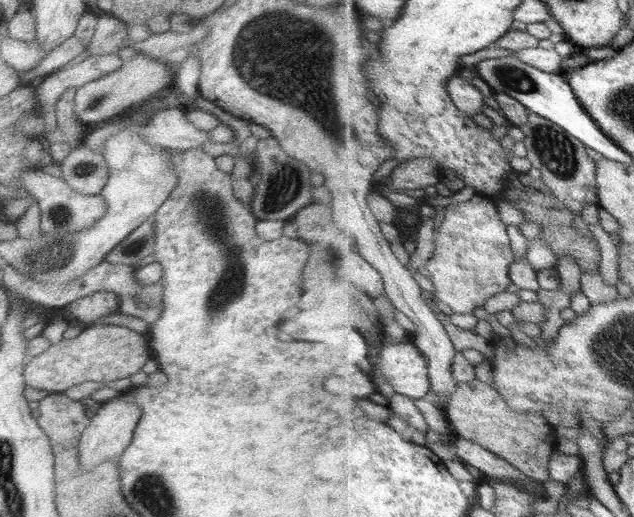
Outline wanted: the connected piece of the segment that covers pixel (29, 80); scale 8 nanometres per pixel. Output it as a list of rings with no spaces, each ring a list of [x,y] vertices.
[[[76,36],[50,50],[44,59],[28,73],[20,73],[20,85],[37,83],[54,71],[62,69],[70,60],[84,52],[86,46]]]

